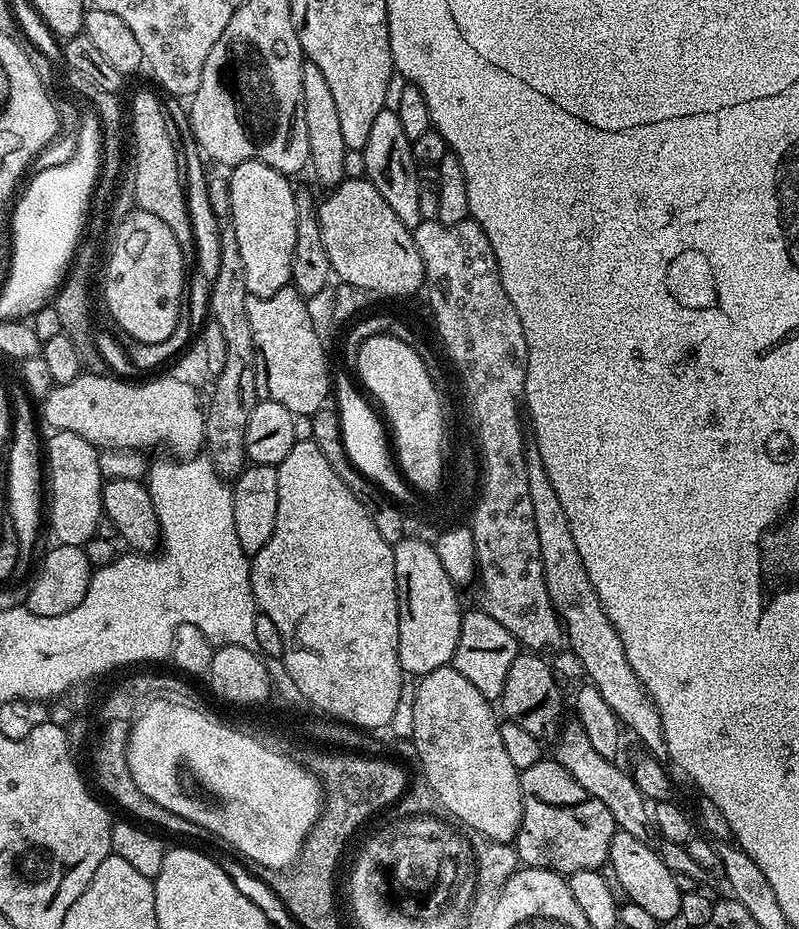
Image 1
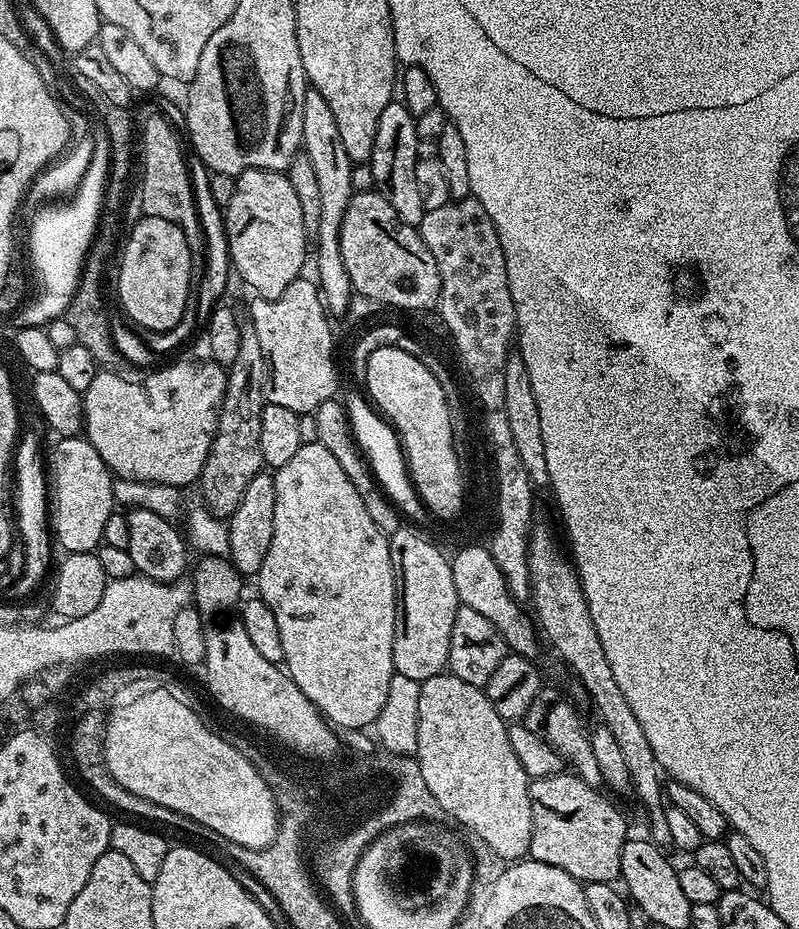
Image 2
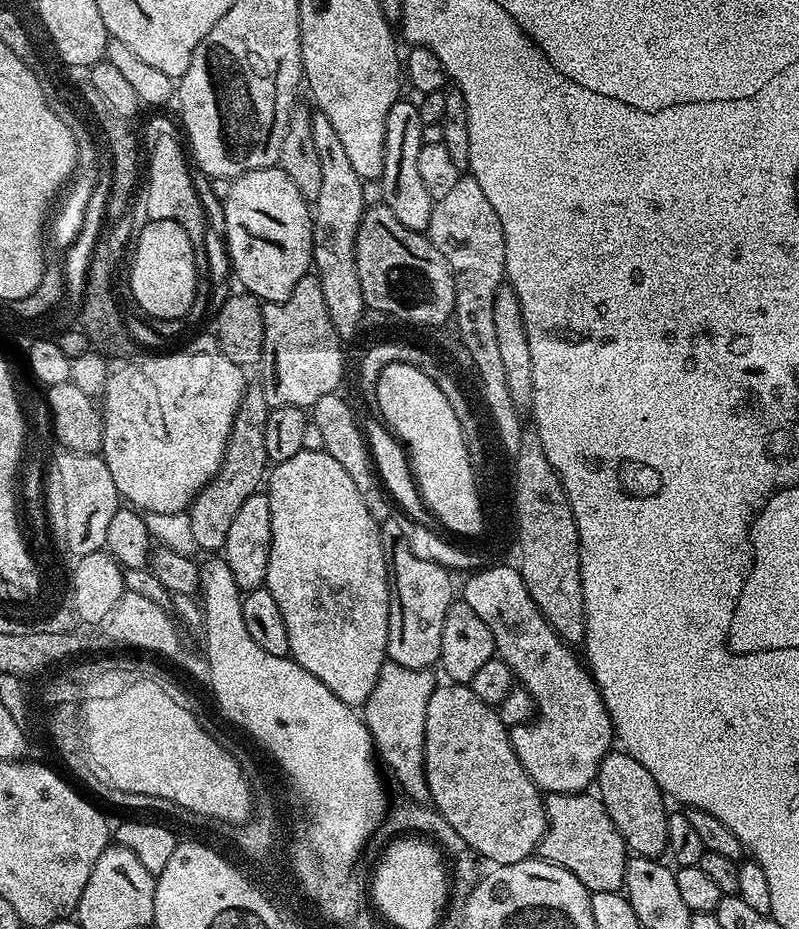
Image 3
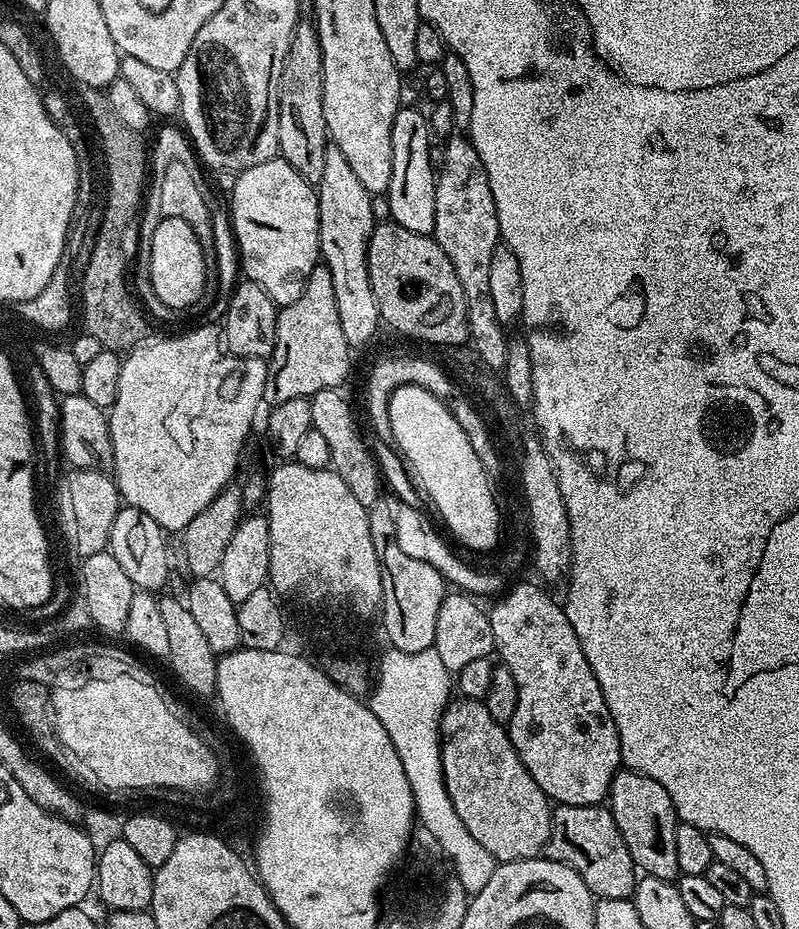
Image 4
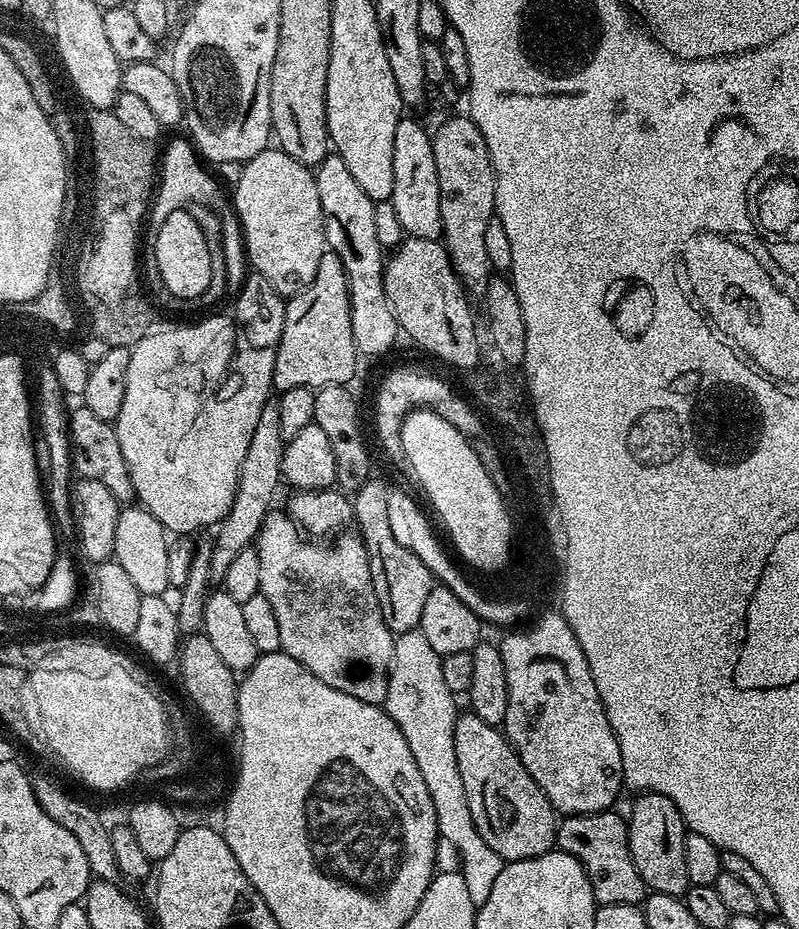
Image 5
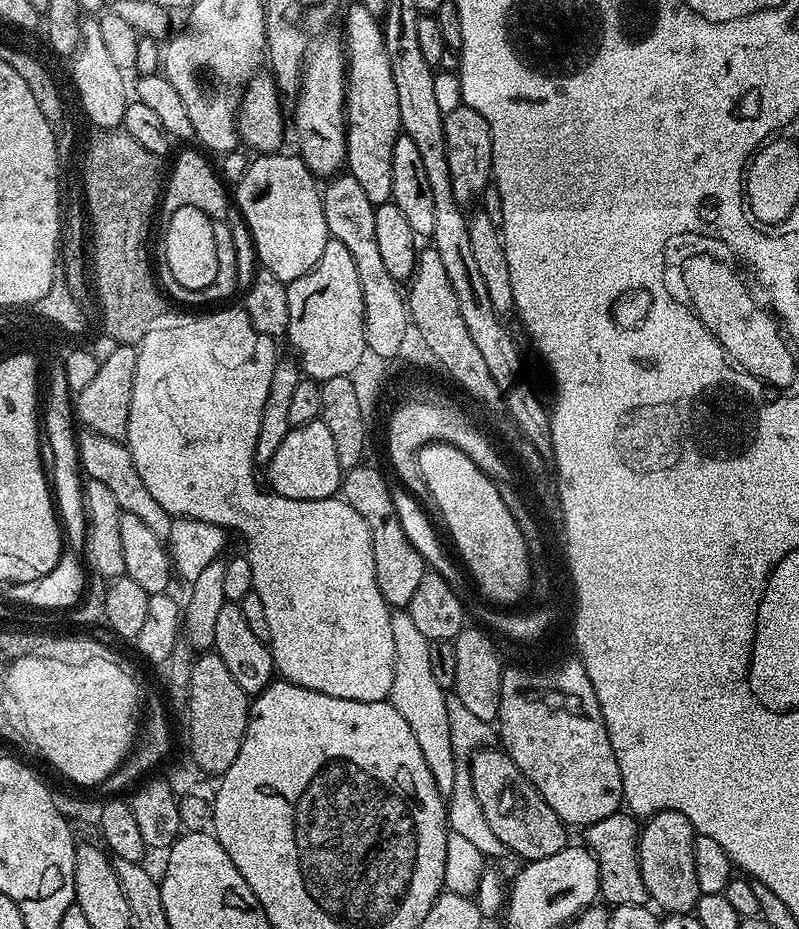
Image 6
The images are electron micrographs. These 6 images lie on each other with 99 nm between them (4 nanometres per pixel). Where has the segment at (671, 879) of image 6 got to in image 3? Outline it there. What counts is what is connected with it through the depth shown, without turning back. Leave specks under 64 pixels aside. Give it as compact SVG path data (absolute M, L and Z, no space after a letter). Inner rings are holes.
M610 750L602 758L594 788L602 806L606 806L606 814L610 814L610 822L618 826L618 834L622 834L629 853L653 858L667 853L670 808L664 805L666 792L658 777L646 770L642 760L623 750Z

